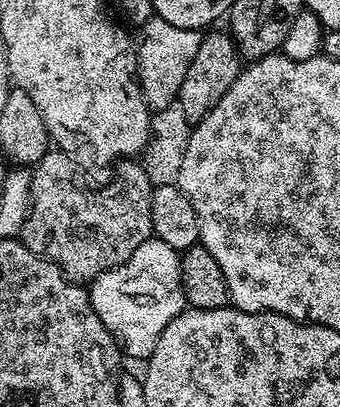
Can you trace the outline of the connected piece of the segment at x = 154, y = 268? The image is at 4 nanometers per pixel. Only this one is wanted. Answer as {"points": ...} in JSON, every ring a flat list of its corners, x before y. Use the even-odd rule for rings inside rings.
{"points":[[153,235,132,251,132,259,104,271,95,281,89,282,88,292,96,315,100,315,100,323,104,323,115,341,124,342,125,353,141,359,152,355,160,331,187,308,179,250,168,247,168,243]]}

